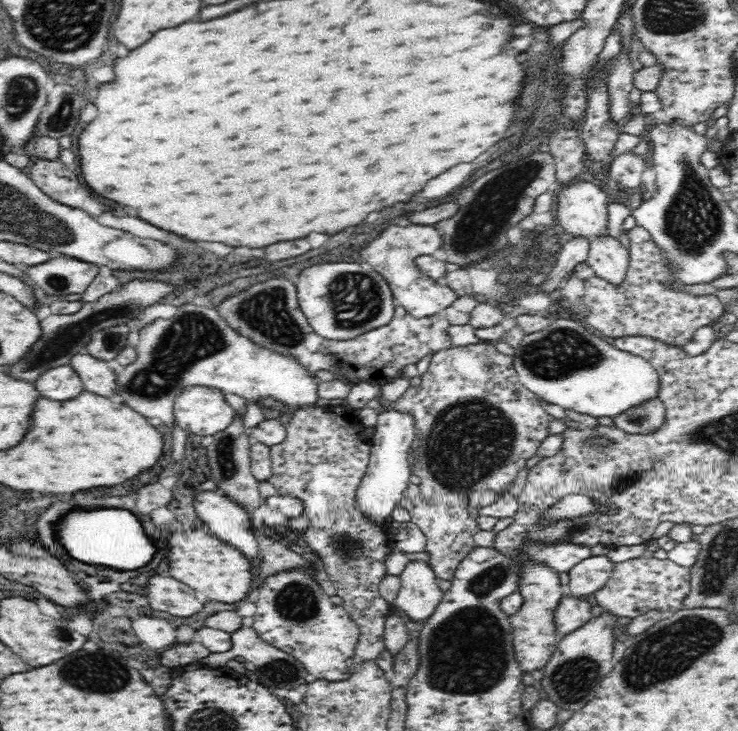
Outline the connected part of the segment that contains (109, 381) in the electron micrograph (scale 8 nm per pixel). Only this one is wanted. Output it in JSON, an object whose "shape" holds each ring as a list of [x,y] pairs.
{"shape":[[[75,354],[69,362],[74,372],[81,378],[86,391],[114,399],[115,369],[105,360],[98,360],[91,354]]]}

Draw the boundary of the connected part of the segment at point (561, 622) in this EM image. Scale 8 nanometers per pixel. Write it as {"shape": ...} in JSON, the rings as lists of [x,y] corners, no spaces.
{"shape":[[[566,594],[554,611],[554,624],[558,638],[582,628],[590,619],[590,604]]]}

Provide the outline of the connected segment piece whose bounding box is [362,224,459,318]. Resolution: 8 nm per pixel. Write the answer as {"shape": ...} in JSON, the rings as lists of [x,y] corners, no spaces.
{"shape":[[[400,224],[400,228],[392,226],[382,236],[378,236],[378,240],[370,242],[364,248],[362,256],[364,256],[366,263],[372,264],[374,270],[386,279],[396,301],[396,306],[405,308],[412,317],[423,318],[445,311],[459,297],[454,287],[430,278],[416,266],[417,256],[432,255],[442,246],[442,235],[434,225],[408,224],[408,226],[402,226]]]}

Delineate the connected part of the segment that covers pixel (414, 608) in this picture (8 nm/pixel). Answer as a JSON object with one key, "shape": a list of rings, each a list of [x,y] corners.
{"shape":[[[410,559],[402,574],[401,586],[395,600],[398,610],[404,610],[412,620],[426,620],[435,611],[444,593],[430,563]]]}

